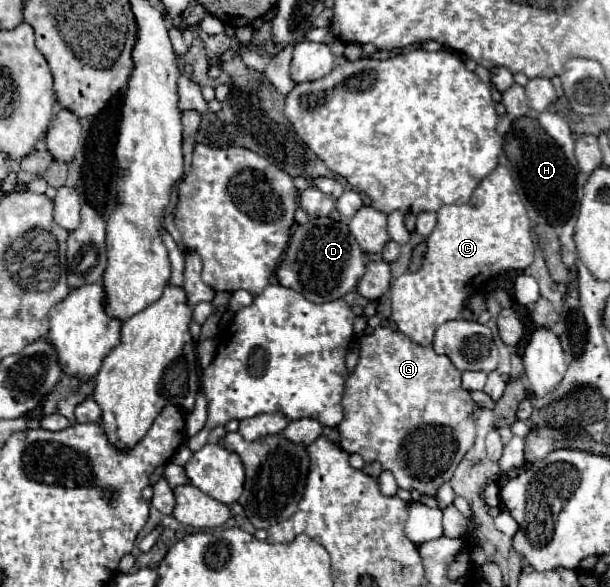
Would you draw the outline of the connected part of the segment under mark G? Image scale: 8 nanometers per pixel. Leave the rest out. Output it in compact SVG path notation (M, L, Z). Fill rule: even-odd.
M386 325L372 329L360 339L360 359L346 379L342 397L344 419L340 421L340 445L348 453L358 453L366 463L378 461L382 469L392 471L398 487L416 489L418 493L436 495L438 487L454 475L460 459L474 445L474 401L460 385L460 371L446 355L438 355L432 345L418 345L402 331Z

